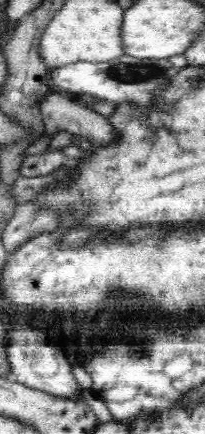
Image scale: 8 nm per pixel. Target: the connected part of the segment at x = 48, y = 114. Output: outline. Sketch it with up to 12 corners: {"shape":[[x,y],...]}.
{"shape":[[52,88],[39,103],[44,134],[22,157],[44,153],[57,131],[111,139],[107,118]]}

